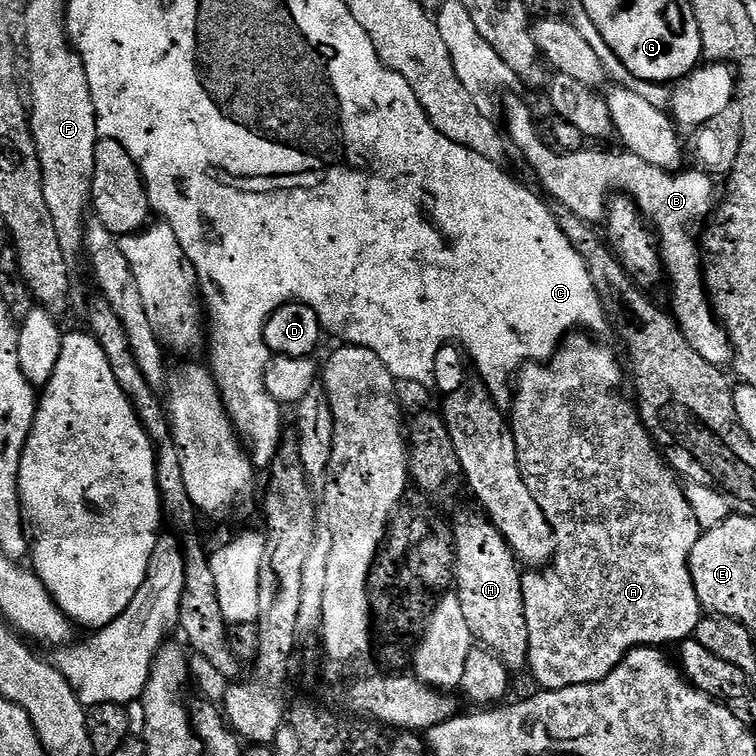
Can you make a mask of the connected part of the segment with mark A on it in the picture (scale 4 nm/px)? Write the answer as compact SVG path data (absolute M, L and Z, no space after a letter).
M577 330L564 337L551 360L525 364L515 377L514 399L510 404L510 409L512 408L510 423L512 432L516 435L520 473L526 486L530 486L530 494L534 494L534 502L542 506L542 514L546 514L556 539L556 553L552 556L551 564L543 570L525 571L522 576L526 626L530 630L527 671L532 672L533 678L540 683L539 687L544 690L598 682L616 669L618 662L622 662L622 658L631 648L668 646L664 644L679 645L695 633L698 622L702 619L700 599L694 590L688 565L702 526L696 521L696 515L690 506L685 489L683 487L680 489L681 481L658 455L657 445L649 429L642 423L639 411L633 405L631 408L628 404L616 404L620 400L616 391L619 390L620 383L626 380L626 372L622 364L620 369L615 354L606 345L599 344L596 340L599 339L595 335Z

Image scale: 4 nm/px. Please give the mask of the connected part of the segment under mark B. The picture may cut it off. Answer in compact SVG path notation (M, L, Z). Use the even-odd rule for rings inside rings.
M508 94L504 100L504 124L507 139L524 155L526 163L532 167L534 175L540 179L540 184L553 196L559 207L566 210L574 210L578 218L587 220L589 224L596 226L605 219L606 209L614 194L623 194L632 197L632 200L640 208L640 213L645 220L652 225L659 241L662 259L664 261L664 271L667 283L672 283L672 308L670 315L676 320L676 325L682 330L686 342L706 358L706 362L717 366L724 366L733 359L734 349L728 340L727 331L716 319L711 304L708 302L708 289L704 286L704 269L702 267L702 252L698 247L698 240L692 237L692 224L696 224L700 219L711 217L718 204L716 196L716 184L711 175L704 170L681 170L679 172L667 172L658 166L650 166L650 162L642 162L638 154L627 150L616 152L588 152L581 150L575 154L561 154L547 139L540 137L540 128L536 125L536 120L532 117L532 108L520 97L520 94Z

